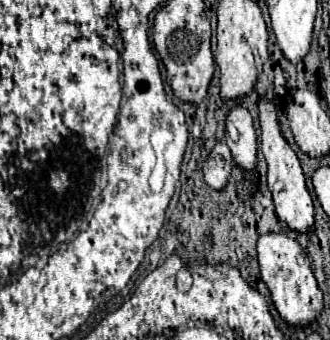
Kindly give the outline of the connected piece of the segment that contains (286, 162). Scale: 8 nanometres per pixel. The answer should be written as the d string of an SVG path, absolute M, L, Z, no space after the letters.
M268 97L260 99L258 107L260 107L260 125L262 125L262 153L268 163L268 187L272 193L274 211L276 211L278 219L288 225L290 231L310 235L310 233L314 233L314 203L306 189L300 161L280 133L276 107L270 103L270 99Z

